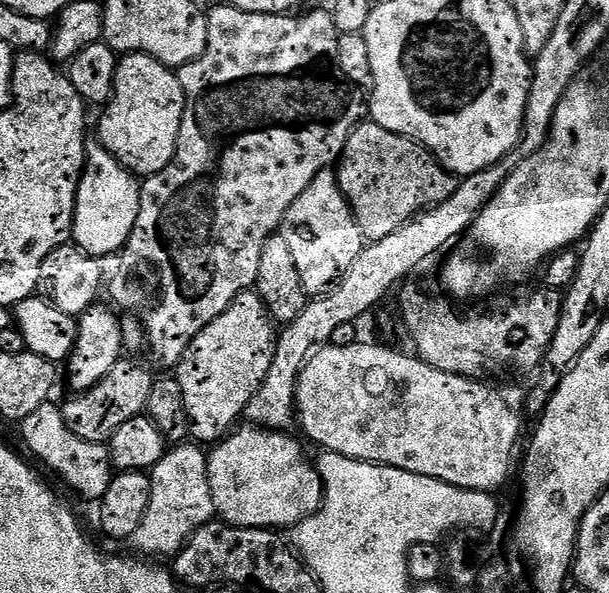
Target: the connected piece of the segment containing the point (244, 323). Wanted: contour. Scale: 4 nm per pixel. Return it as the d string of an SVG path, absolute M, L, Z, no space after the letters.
M250 290L239 293L231 306L227 306L227 310L205 327L195 338L195 342L191 342L191 346L187 346L183 358L177 363L175 378L179 382L179 390L183 390L183 406L187 406L189 419L189 436L194 441L213 446L234 431L238 423L236 420L240 421L244 417L245 407L251 402L251 398L255 398L255 390L263 386L267 370L271 370L271 358L275 358L278 335L278 329L274 320L269 317L265 303L256 291Z

